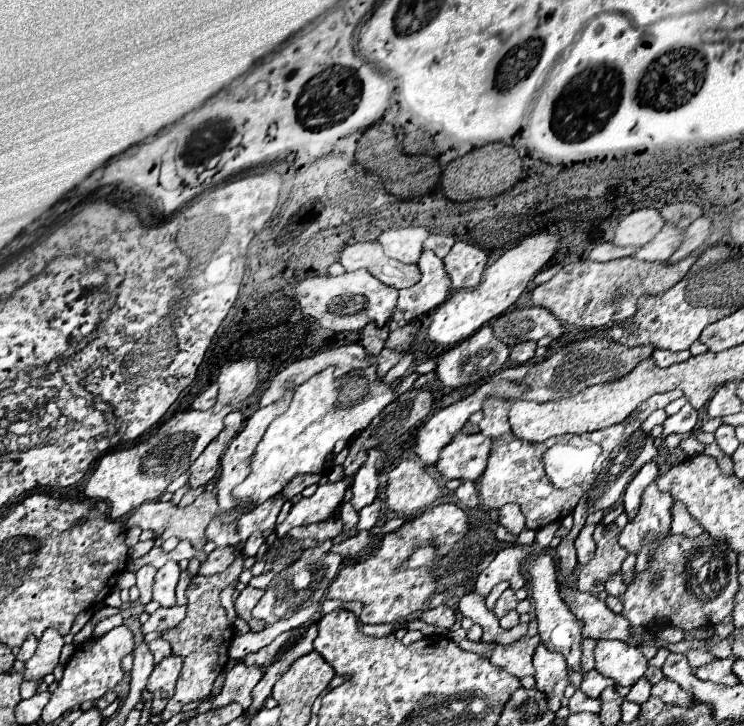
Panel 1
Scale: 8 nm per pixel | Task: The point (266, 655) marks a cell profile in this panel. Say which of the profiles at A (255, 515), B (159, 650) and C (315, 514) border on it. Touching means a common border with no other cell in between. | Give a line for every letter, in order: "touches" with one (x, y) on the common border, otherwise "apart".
A: apart
B: apart
C: apart

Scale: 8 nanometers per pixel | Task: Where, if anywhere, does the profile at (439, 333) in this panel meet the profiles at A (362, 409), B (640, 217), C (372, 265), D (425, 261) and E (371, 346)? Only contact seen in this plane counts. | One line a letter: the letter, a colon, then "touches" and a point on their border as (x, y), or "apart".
A: apart
B: apart
C: apart
D: touches (440, 304)
E: apart

